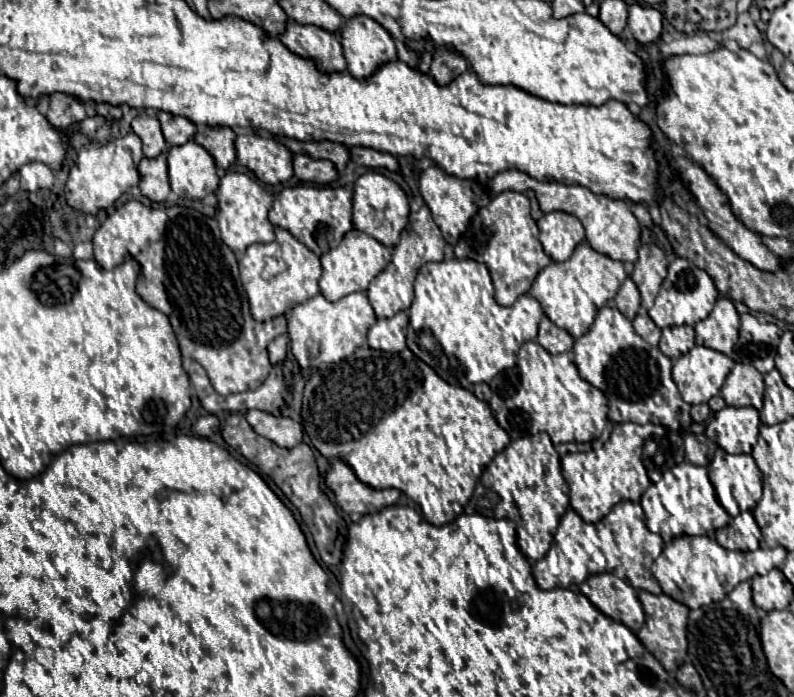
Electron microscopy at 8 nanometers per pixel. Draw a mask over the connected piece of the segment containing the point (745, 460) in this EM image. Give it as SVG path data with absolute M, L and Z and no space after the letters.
M717 448L707 467L717 500L726 512L734 518L741 512L753 510L762 497L762 475L750 454L731 455Z

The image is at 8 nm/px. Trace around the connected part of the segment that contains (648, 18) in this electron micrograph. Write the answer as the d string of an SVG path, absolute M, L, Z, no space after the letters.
M641 4L629 6L629 28L635 40L639 40L641 44L649 44L659 38L661 22L663 22L663 16L659 10L651 6L641 6Z

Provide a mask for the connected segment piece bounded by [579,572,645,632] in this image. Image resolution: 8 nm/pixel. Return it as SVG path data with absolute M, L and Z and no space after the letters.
M609 572L589 576L581 586L581 594L599 608L605 616L625 624L631 632L637 632L645 620L643 608L635 596L635 589Z

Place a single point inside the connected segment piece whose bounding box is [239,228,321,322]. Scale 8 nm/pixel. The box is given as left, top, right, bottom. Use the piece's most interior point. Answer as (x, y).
(268, 298)

